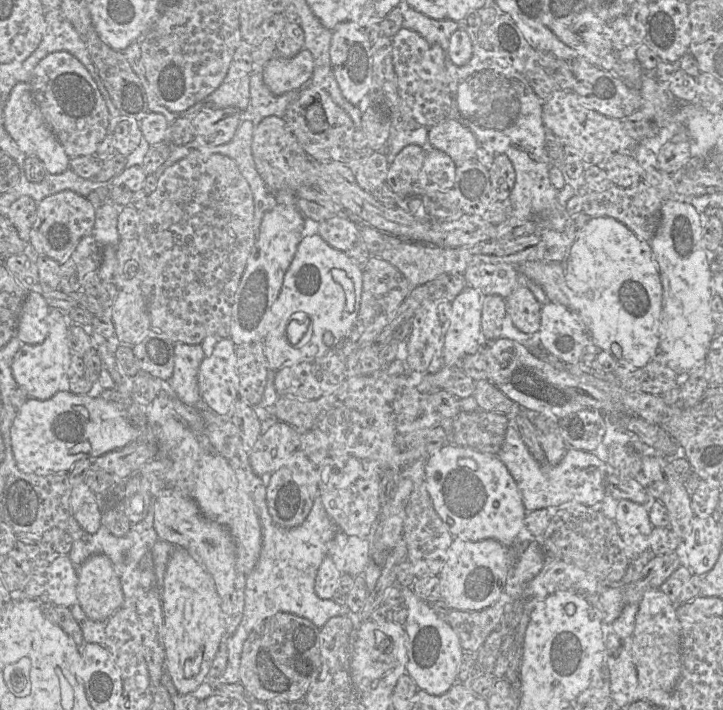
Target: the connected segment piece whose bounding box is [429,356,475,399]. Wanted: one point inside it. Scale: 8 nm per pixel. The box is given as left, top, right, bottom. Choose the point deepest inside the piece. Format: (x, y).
(453, 379)

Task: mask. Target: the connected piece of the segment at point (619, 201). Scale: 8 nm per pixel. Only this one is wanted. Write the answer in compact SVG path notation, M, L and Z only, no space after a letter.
M644 181L632 188L620 188L613 185L602 192L593 190L585 183L577 189L576 194L582 199L583 212L586 215L589 217L607 216L615 218L643 241L650 242L659 228L664 200L655 188Z

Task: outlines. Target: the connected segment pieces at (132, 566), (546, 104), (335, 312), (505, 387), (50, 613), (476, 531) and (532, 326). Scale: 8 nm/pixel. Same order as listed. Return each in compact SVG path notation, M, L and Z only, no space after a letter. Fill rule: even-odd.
M154 499L151 501L146 517L132 525L125 536L117 537L113 535L102 523L96 533L90 534L79 525L73 515L70 516L66 524L66 532L73 539L73 546L68 556L77 568L94 554L104 554L111 560L121 581L124 595L122 607L136 607L136 591L139 587L139 563L147 552L152 553L157 583L160 588L163 588L168 561L176 546L158 537L154 527Z
M557 89L543 102L542 119L547 131L553 134L566 153L577 155L587 166L603 165L617 152L633 152L638 142L624 129L622 119L612 119L585 106L571 90Z
M318 233L306 234L304 235L295 251L293 259L288 266L282 284L279 286L279 291L277 293L277 313L272 313L272 317L269 316L269 334L267 334L262 341L260 341L265 357L268 363L268 369L272 369L274 371L278 371L281 368L287 366L293 366L299 364L304 361L308 361L314 359L315 357L319 357L326 352L328 352L332 345L340 345L340 343L347 338L349 333L351 332L355 320L357 318L359 309L360 309L360 302L361 302L361 295L362 295L362 281L363 281L363 266L359 265L355 262L352 258L350 258L347 254L343 251L338 250L331 245L329 245ZM304 330L304 336L301 340L296 340L291 336L292 333L297 333L297 331Z
M506 338L489 342L488 380L525 411L559 420L584 409L596 409L604 414L623 409L603 391L582 382L566 370L555 369L535 357L521 343Z
M47 593L34 599L45 617L66 632L78 647L86 644L82 630L73 617L70 608L56 605Z
M448 443L430 456L425 468L425 484L436 513L449 525L453 538L465 541L495 539L509 549L524 527L527 511L519 488L505 464L495 454Z
M519 284L505 302L506 311L516 328L526 334L538 332L542 305L525 284Z

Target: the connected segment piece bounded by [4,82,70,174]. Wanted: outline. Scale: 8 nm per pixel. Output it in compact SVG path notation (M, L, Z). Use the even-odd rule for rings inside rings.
M29 83L16 84L4 108L4 127L26 156L36 156L48 174L61 174L69 168L70 157L46 122L33 99Z

